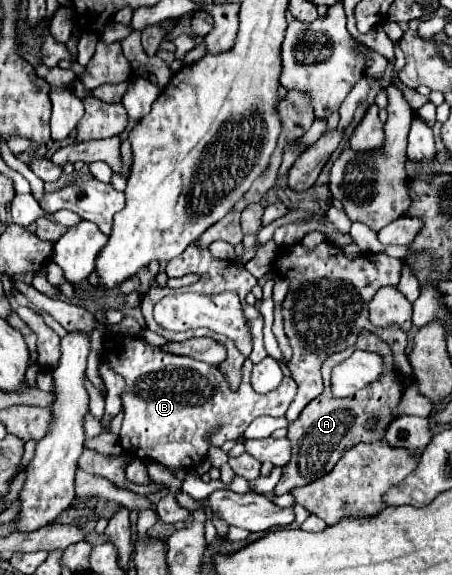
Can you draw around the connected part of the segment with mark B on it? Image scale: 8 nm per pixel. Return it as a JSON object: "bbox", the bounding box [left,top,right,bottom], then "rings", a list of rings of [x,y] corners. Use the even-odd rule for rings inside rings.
{"bbox":[102,336,296,468],"rings":[[[124,336],[114,342],[110,350],[102,356],[110,370],[116,374],[124,376],[126,380],[126,390],[122,392],[122,406],[124,406],[124,420],[120,428],[120,444],[126,454],[140,458],[140,460],[154,460],[164,466],[172,468],[196,468],[202,464],[208,456],[210,444],[220,448],[226,440],[238,440],[244,430],[250,426],[252,420],[260,416],[284,416],[294,394],[296,394],[296,382],[292,378],[284,378],[278,388],[268,392],[268,394],[258,394],[254,392],[250,384],[250,374],[252,374],[252,362],[246,360],[242,364],[242,382],[238,390],[230,390],[224,374],[218,370],[218,366],[192,360],[188,356],[176,356],[170,352],[160,350],[158,346],[148,344],[142,338],[134,336]],[[208,430],[216,430],[212,436],[212,442],[204,440],[204,434]]]}

